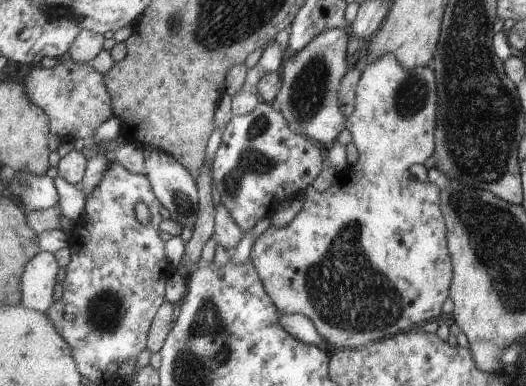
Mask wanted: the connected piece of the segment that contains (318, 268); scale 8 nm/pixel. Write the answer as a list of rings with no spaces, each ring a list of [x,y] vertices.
[[[387,54],[378,60],[369,61],[360,73],[354,93],[353,111],[346,116],[346,128],[351,134],[351,142],[357,151],[357,161],[336,173],[333,181],[324,191],[315,191],[313,187],[303,190],[304,199],[300,211],[289,223],[282,227],[268,226],[258,237],[255,237],[248,259],[254,265],[258,277],[262,280],[270,300],[281,314],[303,314],[308,317],[328,344],[331,351],[345,348],[360,348],[375,340],[393,336],[409,330],[421,321],[429,322],[449,297],[449,289],[453,283],[453,262],[450,260],[449,247],[445,247],[445,224],[440,210],[439,188],[436,183],[420,182],[409,172],[413,163],[423,161],[434,151],[434,125],[437,111],[437,85],[431,65],[403,69],[395,57]]]

